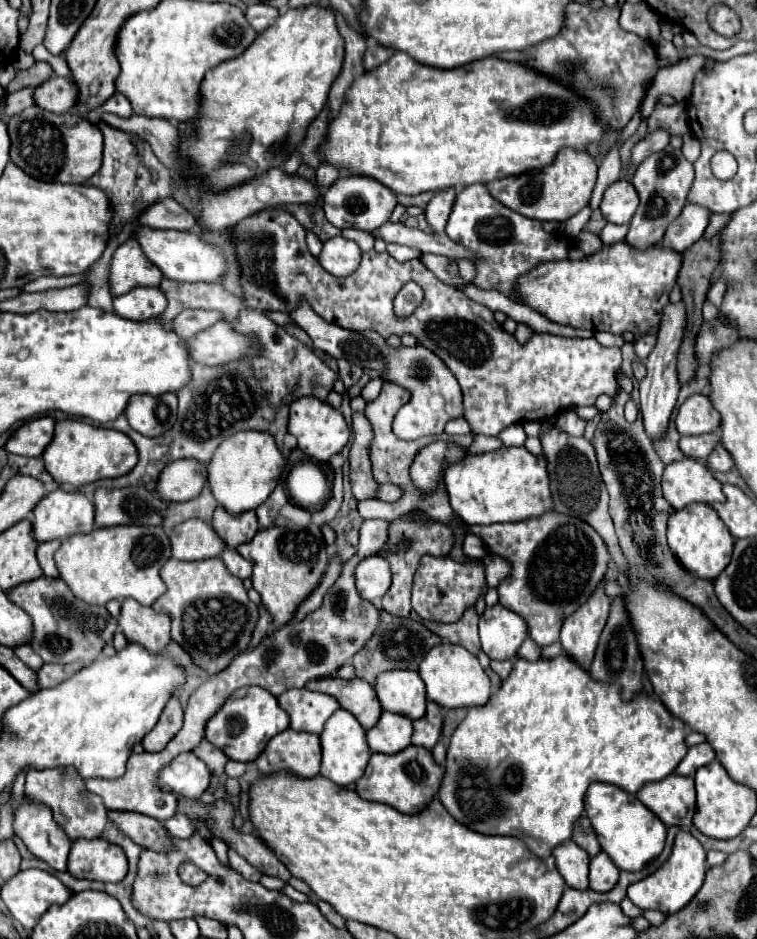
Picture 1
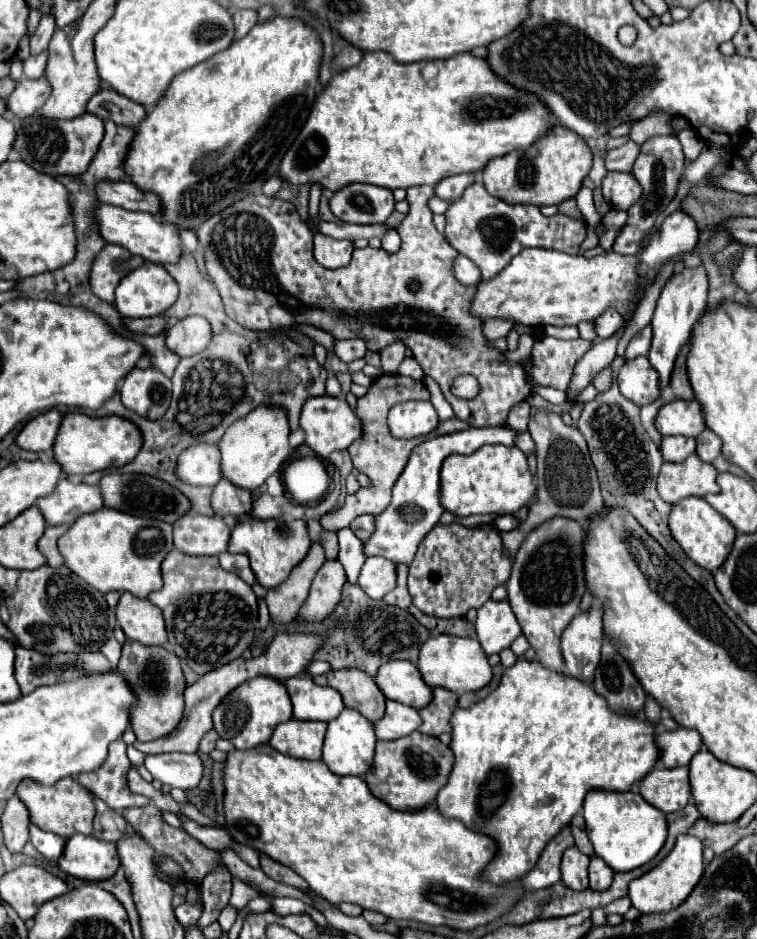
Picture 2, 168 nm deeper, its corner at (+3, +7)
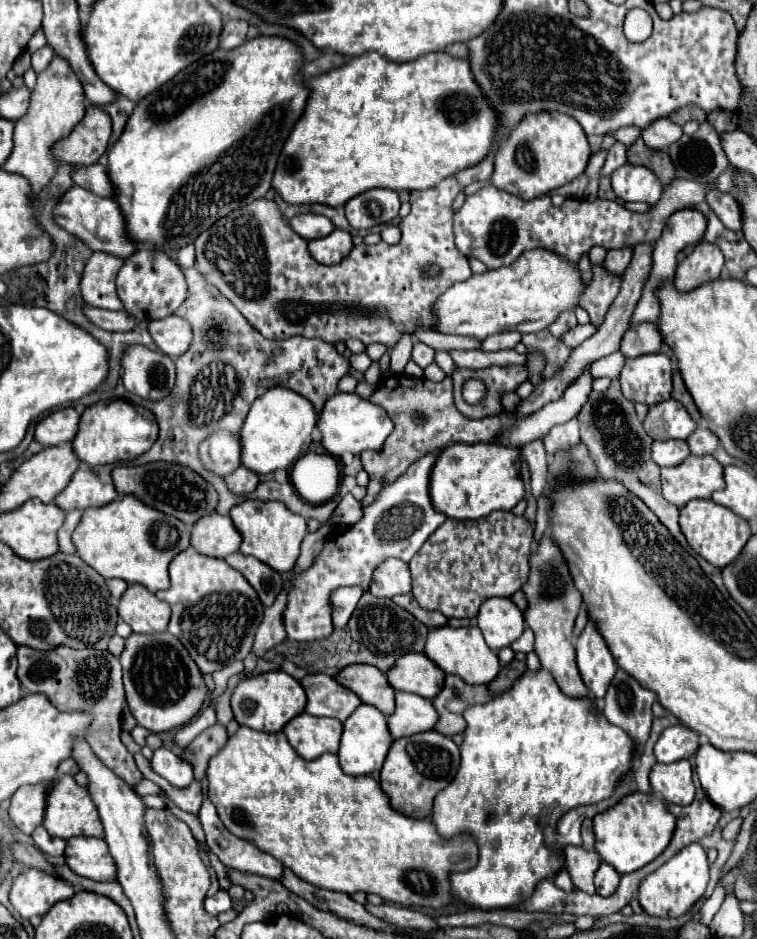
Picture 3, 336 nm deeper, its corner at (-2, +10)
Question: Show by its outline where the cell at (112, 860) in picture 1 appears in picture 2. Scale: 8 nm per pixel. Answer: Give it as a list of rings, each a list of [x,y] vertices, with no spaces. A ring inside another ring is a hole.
[[[70,836],[64,854],[58,860],[62,872],[82,878],[88,882],[100,882],[112,876],[120,860],[116,856],[116,846],[112,842],[102,842],[94,836]]]

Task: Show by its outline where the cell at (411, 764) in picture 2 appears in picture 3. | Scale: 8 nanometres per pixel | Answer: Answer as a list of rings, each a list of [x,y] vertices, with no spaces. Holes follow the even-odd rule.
[[[425,731],[393,741],[385,765],[381,769],[379,783],[381,789],[387,793],[393,809],[415,819],[425,819],[431,815],[435,795],[453,781],[457,769],[459,747],[451,741],[451,737],[445,737],[437,731]]]

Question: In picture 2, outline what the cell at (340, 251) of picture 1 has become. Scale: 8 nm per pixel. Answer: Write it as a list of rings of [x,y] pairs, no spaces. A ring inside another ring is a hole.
[[[314,234],[314,258],[324,268],[342,268],[350,262],[352,256],[352,242],[350,240],[334,240],[322,234]]]

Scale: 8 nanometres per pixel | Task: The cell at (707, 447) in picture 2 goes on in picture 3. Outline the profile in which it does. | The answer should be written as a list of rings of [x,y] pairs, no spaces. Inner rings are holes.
[[[701,427],[693,433],[693,437],[687,439],[687,443],[689,443],[689,449],[693,455],[711,455],[717,449],[719,439],[713,431]]]

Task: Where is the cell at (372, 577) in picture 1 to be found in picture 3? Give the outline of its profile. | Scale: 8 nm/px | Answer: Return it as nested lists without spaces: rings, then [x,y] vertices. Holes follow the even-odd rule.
[[[385,559],[375,571],[369,593],[375,597],[393,597],[411,591],[411,573],[409,565],[401,559]]]

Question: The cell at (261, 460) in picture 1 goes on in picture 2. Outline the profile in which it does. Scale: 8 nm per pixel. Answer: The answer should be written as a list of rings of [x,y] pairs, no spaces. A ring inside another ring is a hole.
[[[262,404],[260,408],[254,408],[248,416],[236,420],[218,442],[222,452],[224,478],[228,478],[238,488],[260,488],[270,474],[280,472],[284,464],[288,464],[292,454],[288,434],[288,412],[284,412],[284,408],[272,408],[272,404]]]

